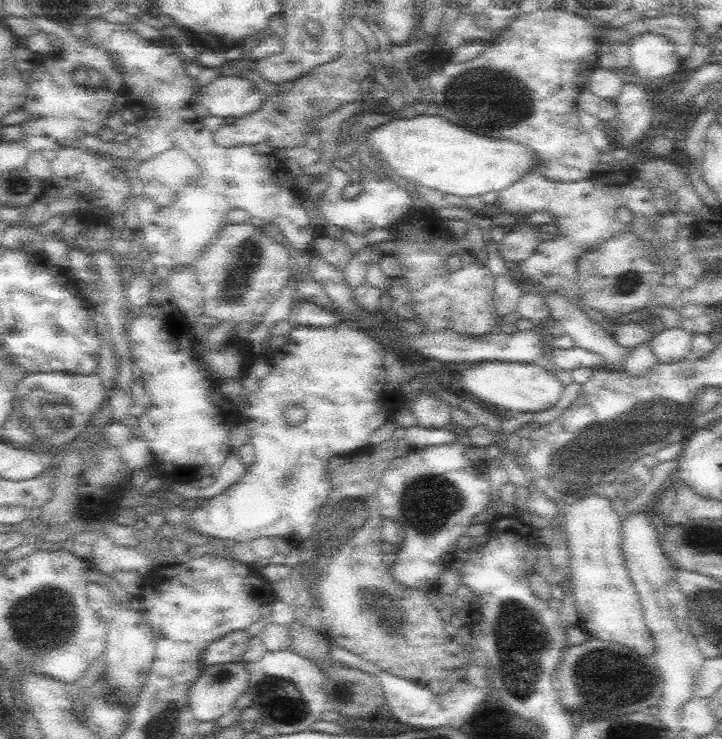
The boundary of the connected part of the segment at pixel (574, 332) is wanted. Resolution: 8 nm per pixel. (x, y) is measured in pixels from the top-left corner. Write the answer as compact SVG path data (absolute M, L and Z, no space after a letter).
M548 291L545 302L551 311L552 318L555 318L555 320L558 320L558 323L561 323L566 339L571 339L574 346L580 346L580 348L600 354L605 359L605 362L608 363L609 367L623 367L625 361L628 359L628 354L630 354L630 349L622 346L613 334L610 335L610 330L605 329L600 323L592 320L584 310L579 308L578 304L564 299L555 291Z

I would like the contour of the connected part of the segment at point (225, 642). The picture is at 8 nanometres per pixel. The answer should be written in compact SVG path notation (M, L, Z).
M238 630L212 642L202 653L202 666L208 668L214 665L240 662L249 648L251 636L249 630Z

